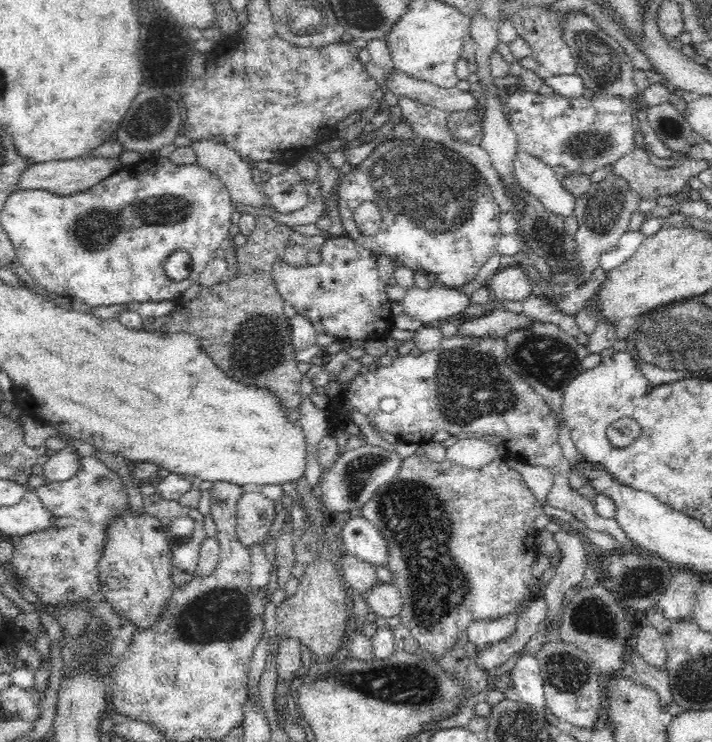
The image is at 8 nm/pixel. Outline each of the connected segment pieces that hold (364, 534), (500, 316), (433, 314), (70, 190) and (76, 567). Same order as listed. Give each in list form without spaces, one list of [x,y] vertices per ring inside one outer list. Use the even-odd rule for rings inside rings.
[[[355,513],[338,530],[344,539],[348,555],[356,556],[360,561],[376,567],[389,564],[387,540],[374,523]]]
[[[493,306],[491,311],[483,315],[470,317],[470,320],[467,318],[467,321],[463,319],[462,324],[458,325],[458,334],[477,338],[486,338],[486,336],[502,338],[514,330],[530,328],[532,322],[534,319],[530,316]]]
[[[433,283],[430,288],[412,285],[406,289],[402,303],[404,313],[420,320],[424,325],[454,319],[473,304],[462,288],[448,288],[437,283]]]
[[[80,157],[72,160],[52,160],[48,163],[34,164],[30,168],[26,167],[24,172],[20,174],[17,182],[18,189],[21,190],[48,190],[49,192],[59,194],[59,196],[69,196],[78,192],[88,191],[96,184],[103,182],[104,179],[126,166],[116,158],[100,158],[100,157]]]
[[[94,456],[80,457],[80,470],[64,482],[46,482],[36,489],[42,504],[52,512],[52,524],[46,531],[37,531],[13,540],[14,555],[10,562],[16,573],[28,581],[28,588],[36,594],[44,605],[56,604],[60,600],[80,600],[88,598],[94,592],[100,593],[97,564],[100,562],[102,549],[105,547],[106,532],[112,516],[119,515],[127,508],[123,496],[125,485],[122,478],[111,471],[102,461]]]

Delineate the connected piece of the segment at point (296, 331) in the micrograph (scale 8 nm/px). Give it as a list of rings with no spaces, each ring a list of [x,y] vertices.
[[[285,303],[283,307],[288,319],[290,319],[295,359],[298,362],[317,361],[316,354],[320,352],[321,346],[316,341],[316,328],[305,316],[297,314],[288,303]]]

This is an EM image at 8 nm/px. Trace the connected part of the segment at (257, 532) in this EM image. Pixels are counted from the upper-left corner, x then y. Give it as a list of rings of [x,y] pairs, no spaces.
[[[244,489],[237,503],[236,535],[240,544],[250,548],[267,538],[276,517],[275,501],[257,490]]]

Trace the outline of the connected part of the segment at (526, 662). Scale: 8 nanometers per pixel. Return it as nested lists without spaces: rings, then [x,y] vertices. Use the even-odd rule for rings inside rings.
[[[526,653],[518,658],[516,666],[511,671],[514,682],[515,697],[520,702],[528,704],[539,713],[546,708],[544,696],[544,680],[540,673],[540,664],[535,655]]]

